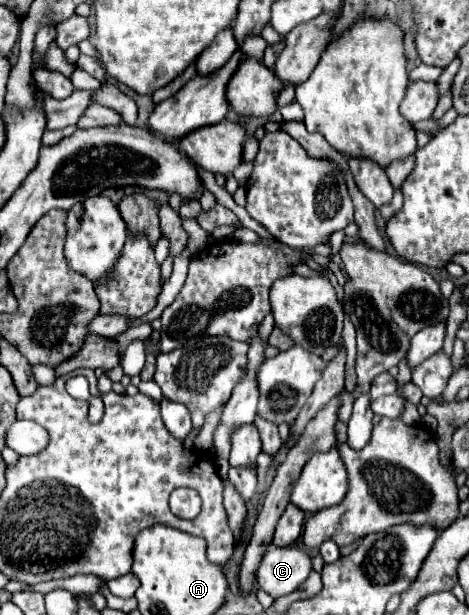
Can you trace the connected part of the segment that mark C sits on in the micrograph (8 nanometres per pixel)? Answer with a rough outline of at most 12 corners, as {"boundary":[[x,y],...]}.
{"boundary":[[270,548],[258,586],[272,598],[302,586],[310,556],[296,548]]}

